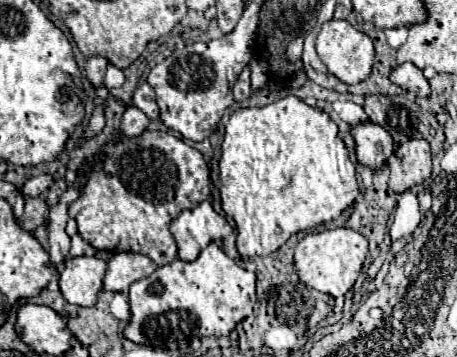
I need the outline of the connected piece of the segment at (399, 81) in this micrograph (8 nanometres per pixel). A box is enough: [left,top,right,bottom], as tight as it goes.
[391,63,431,97]

